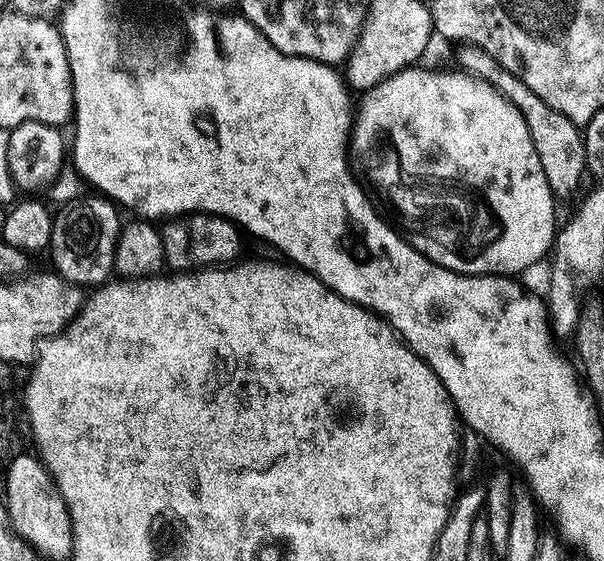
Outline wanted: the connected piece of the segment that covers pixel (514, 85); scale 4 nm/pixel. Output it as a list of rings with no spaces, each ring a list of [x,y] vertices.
[[[461,43],[456,52],[456,60],[461,69],[470,76],[477,76],[480,80],[486,80],[494,85],[498,91],[522,114],[526,126],[530,130],[530,138],[534,142],[534,150],[538,154],[538,162],[542,162],[542,170],[546,170],[546,182],[550,182],[550,190],[557,197],[562,198],[564,194],[572,191],[586,176],[586,165],[584,162],[584,138],[581,129],[570,118],[558,114],[526,82],[522,82],[510,70],[500,65],[493,53],[479,48],[471,43]]]

